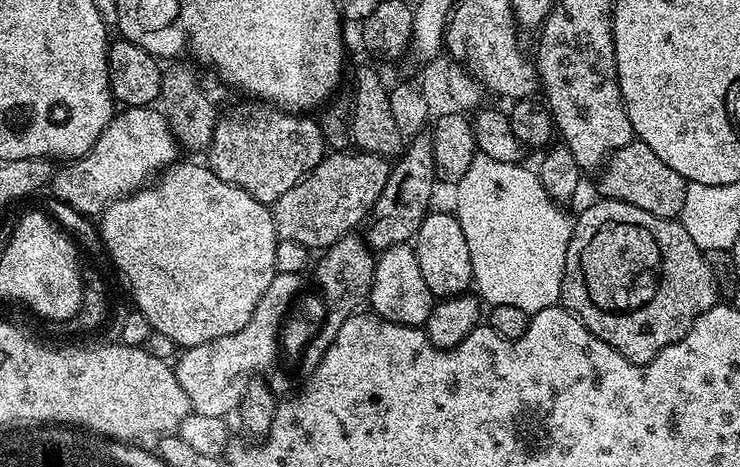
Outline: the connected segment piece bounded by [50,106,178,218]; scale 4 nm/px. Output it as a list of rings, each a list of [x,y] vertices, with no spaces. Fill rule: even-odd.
[[[155,107],[124,108],[113,115],[106,130],[79,160],[65,163],[50,181],[50,189],[64,204],[84,216],[99,217],[123,196],[145,187],[165,168],[177,163],[178,145],[163,111]]]

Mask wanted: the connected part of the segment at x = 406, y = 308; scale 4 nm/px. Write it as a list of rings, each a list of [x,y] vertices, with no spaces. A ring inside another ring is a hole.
[[[411,243],[392,245],[376,257],[372,289],[368,292],[368,300],[372,303],[371,311],[381,320],[395,324],[405,324],[411,328],[424,325],[432,313],[434,297],[430,286],[426,286],[426,278],[422,278],[422,266],[418,266],[415,247]]]

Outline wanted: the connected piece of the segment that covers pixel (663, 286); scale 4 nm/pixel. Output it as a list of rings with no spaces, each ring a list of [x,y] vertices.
[[[656,216],[656,300],[650,306],[650,312],[656,312],[656,349],[654,354],[650,354],[650,359],[656,355],[668,344],[674,344],[689,328],[693,322],[706,314],[709,310],[717,307],[716,300],[716,276],[712,273],[712,268],[707,264],[705,253],[700,251],[698,246],[686,234],[686,226],[680,224],[679,219],[666,216]]]

